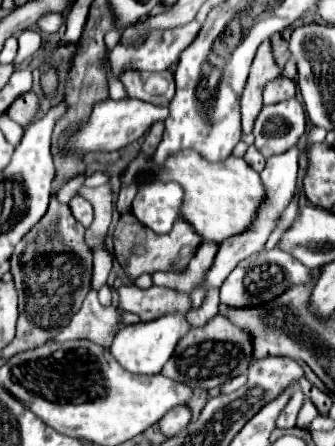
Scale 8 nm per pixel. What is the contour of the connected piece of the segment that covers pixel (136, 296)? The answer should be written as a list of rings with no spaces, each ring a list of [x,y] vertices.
[[[130,284],[130,286],[120,286],[118,294],[120,294],[120,308],[138,314],[142,320],[156,320],[172,312],[184,314],[192,306],[188,294],[180,294],[176,290],[168,290],[162,286],[152,286],[148,290],[142,290]]]

